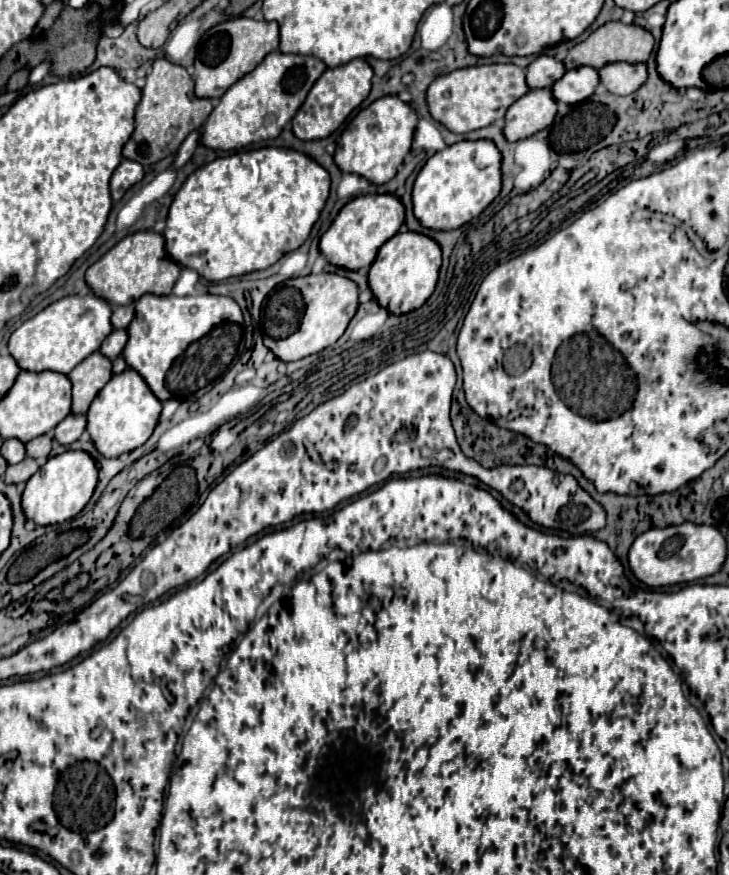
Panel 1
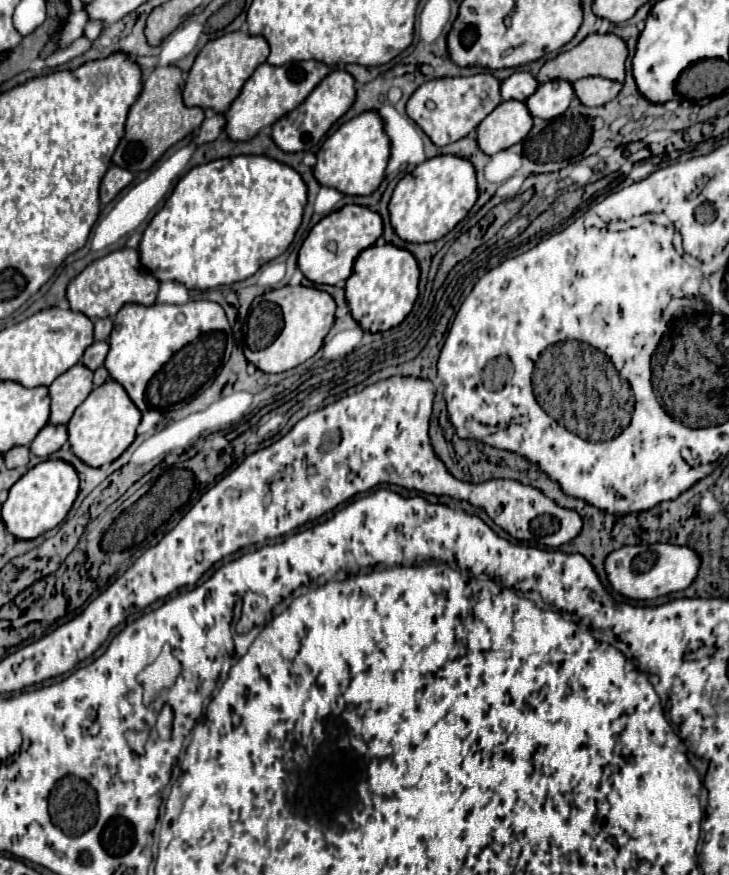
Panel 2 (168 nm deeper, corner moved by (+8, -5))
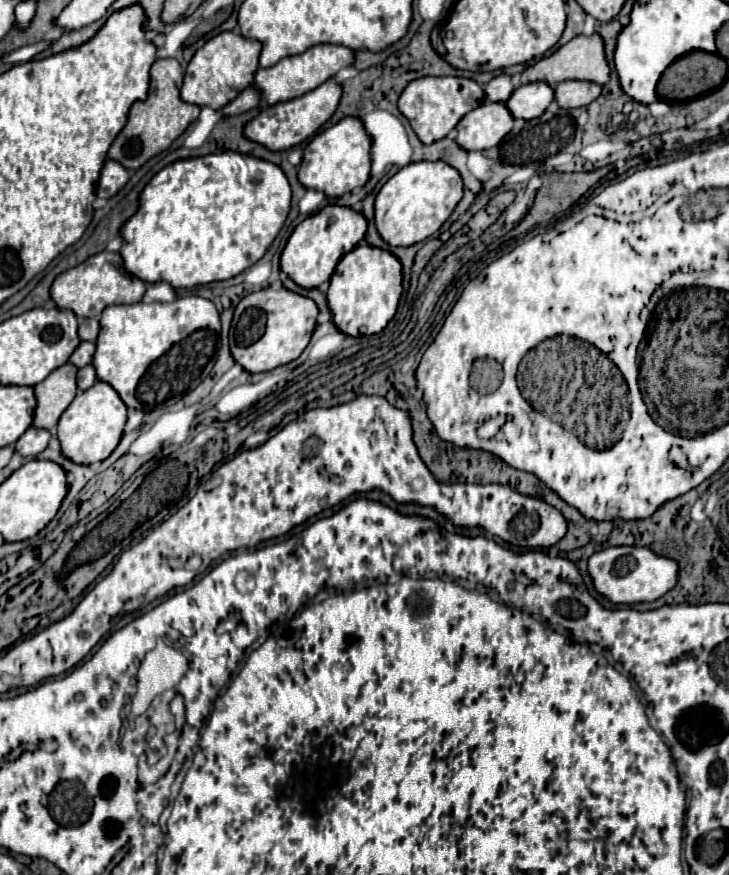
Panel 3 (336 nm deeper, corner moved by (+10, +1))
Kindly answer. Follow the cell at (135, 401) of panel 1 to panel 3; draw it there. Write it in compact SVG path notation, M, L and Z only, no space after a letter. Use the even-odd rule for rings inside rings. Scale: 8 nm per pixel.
M98 380L92 388L76 394L58 422L58 440L62 444L64 456L76 464L94 464L106 460L118 446L126 420L128 408L124 406L122 398L116 394L116 390L112 390L112 386Z

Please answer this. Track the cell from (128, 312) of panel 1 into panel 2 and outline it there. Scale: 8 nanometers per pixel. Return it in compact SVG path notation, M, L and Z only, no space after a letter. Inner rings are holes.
M94 318L94 340L108 340L112 328L112 318Z

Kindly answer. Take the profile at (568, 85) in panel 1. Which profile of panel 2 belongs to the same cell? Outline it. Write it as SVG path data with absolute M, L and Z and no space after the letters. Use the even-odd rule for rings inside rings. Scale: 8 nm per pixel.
M550 80L536 88L536 92L526 100L526 108L532 118L552 120L562 112L566 112L572 98L574 98L574 90L570 88L568 82Z

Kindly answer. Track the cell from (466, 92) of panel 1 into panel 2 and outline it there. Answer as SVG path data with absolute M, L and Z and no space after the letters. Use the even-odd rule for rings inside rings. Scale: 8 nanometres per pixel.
M476 74L470 78L440 78L422 84L410 96L406 104L406 114L424 130L424 134L436 146L446 146L476 130L482 118L488 116L500 102L500 82L492 74ZM426 100L434 102L432 110L426 108Z

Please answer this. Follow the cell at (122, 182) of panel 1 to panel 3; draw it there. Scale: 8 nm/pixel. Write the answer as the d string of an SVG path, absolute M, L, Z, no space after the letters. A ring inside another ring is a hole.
M106 160L98 182L98 198L112 198L126 182L128 182L128 170L120 166L120 162L116 160Z

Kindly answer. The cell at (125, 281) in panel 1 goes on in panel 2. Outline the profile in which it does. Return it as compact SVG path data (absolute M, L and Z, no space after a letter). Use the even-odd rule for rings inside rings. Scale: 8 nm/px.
M122 248L116 250L104 258L94 260L92 264L88 264L70 284L66 290L66 298L68 304L74 312L82 312L88 318L114 318L116 312L126 304L126 302L134 302L134 304L142 304L142 306L150 306L156 302L156 294L158 294L158 280L140 266L140 256L138 250L130 250L130 248Z

